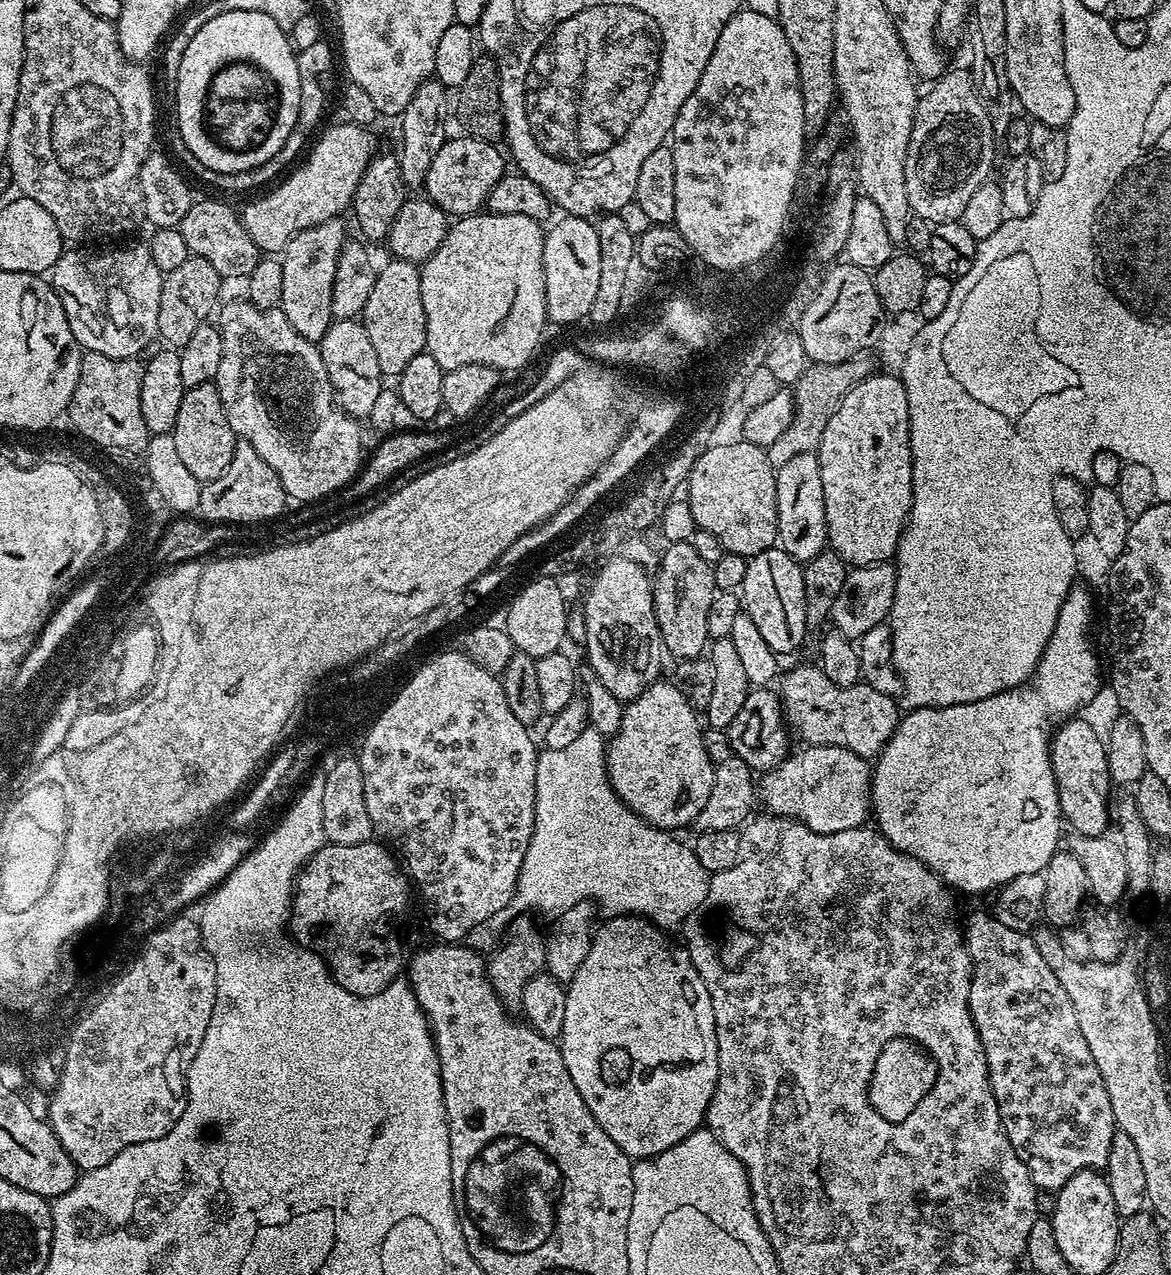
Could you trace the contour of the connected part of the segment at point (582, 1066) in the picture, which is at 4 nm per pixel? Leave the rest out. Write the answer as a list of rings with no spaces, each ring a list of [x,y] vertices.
[[[614,916],[603,921],[601,928],[595,929],[590,946],[590,954],[586,954],[586,962],[578,966],[578,974],[566,984],[566,1014],[562,1018],[562,1032],[558,1039],[562,1062],[566,1062],[566,1070],[570,1070],[570,1078],[574,1086],[578,1086],[578,1094],[582,1094],[582,1102],[594,1114],[598,1126],[618,1142],[618,1146],[627,1156],[647,1158],[657,1156],[682,1142],[690,1134],[701,1131],[708,1115],[708,1107],[718,1082],[718,1042],[716,1041],[716,1023],[714,1022],[714,1006],[710,1002],[710,994],[706,990],[706,982],[698,974],[687,948],[671,940],[667,931],[661,930],[645,920],[643,916]]]

